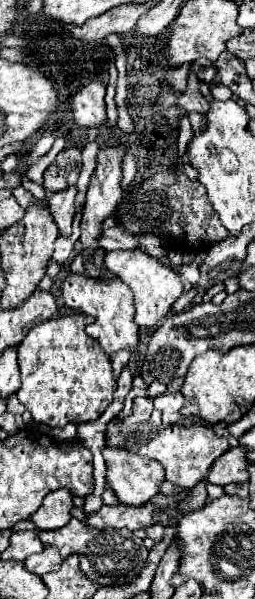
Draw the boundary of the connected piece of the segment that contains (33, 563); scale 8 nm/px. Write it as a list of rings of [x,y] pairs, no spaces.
[[[44,547],[42,553],[38,555],[30,555],[26,561],[24,561],[26,569],[36,573],[36,575],[44,575],[44,573],[52,573],[52,571],[58,571],[60,565],[62,565],[62,557],[58,553],[56,547]]]

